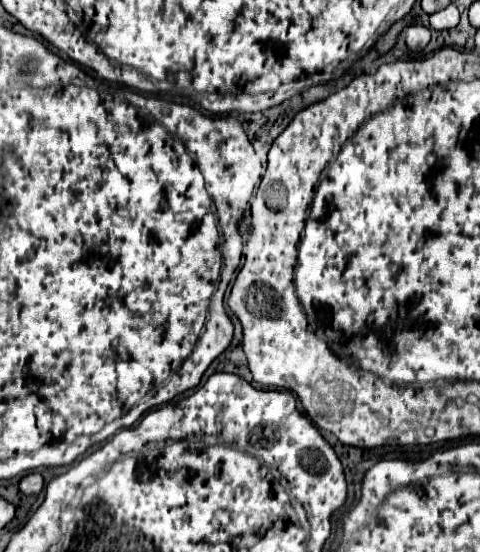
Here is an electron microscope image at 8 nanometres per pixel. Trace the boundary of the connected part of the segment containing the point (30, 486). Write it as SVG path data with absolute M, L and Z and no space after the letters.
M29 473L29 475L25 475L23 479L21 479L21 483L19 483L19 489L25 493L25 495L37 495L37 493L41 493L41 489L43 489L43 475L41 473Z

